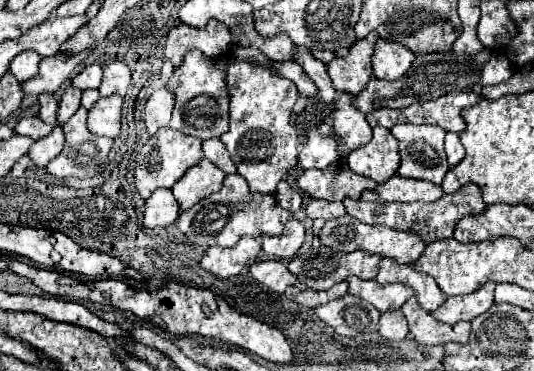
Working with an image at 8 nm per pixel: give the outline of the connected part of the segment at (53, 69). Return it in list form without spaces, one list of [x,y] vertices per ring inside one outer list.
[[[57,53],[55,57],[43,57],[39,63],[39,73],[29,81],[21,83],[21,91],[29,97],[55,93],[71,77],[73,69],[87,59],[87,55],[89,53],[83,53],[81,57],[61,57],[61,53]]]

